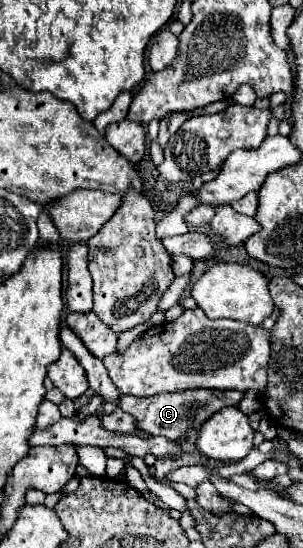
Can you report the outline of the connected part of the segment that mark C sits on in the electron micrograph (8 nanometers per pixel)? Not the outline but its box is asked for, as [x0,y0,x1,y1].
[119,390,243,440]

